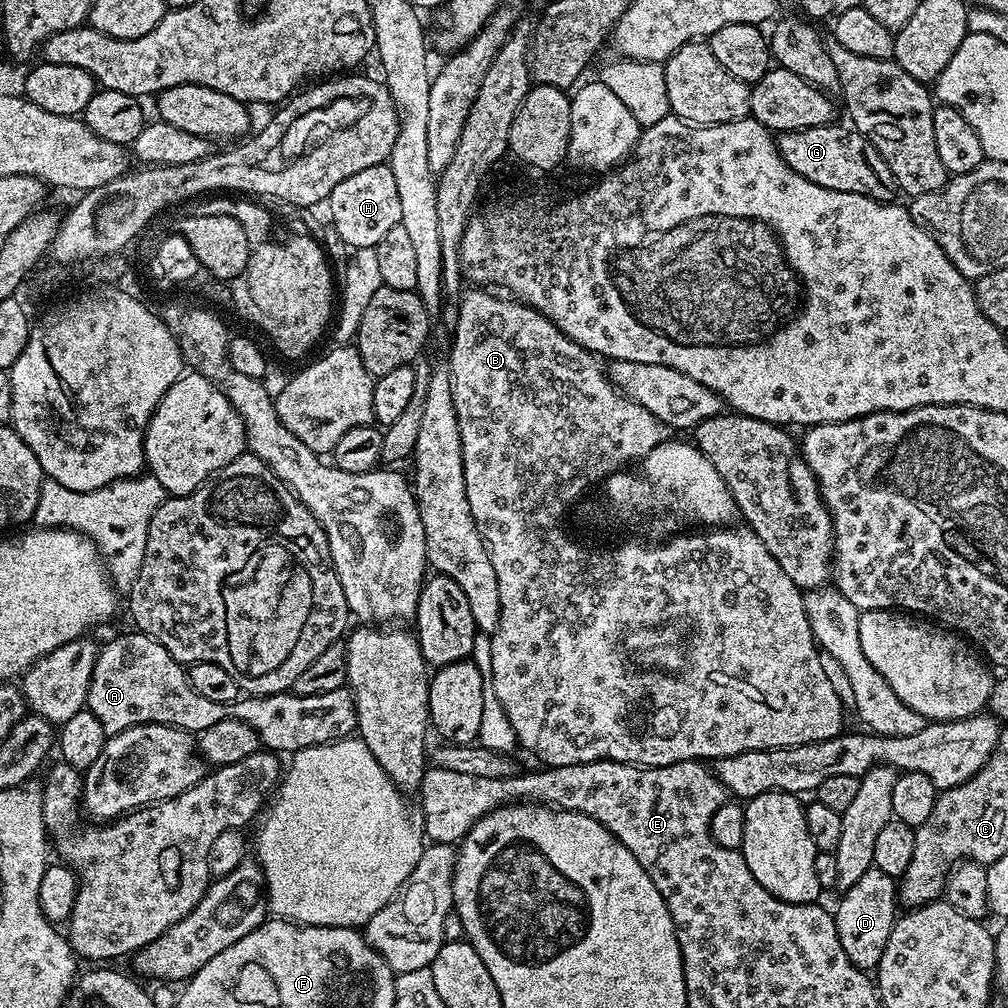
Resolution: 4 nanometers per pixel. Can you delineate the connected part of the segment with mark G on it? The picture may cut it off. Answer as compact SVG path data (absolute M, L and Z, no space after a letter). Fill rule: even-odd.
M839 123L823 124L806 130L781 132L775 137L776 148L782 162L826 190L838 190L846 194L862 194L883 204L895 201L898 196L896 179L886 166L886 158L858 131L851 127L839 128Z

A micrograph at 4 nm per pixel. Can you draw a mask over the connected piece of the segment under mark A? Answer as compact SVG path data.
M129 630L125 636L116 636L108 645L101 647L96 653L94 674L90 678L87 711L102 722L105 737L118 734L130 726L139 724L169 724L174 728L185 728L187 732L199 734L216 722L222 722L228 717L244 720L259 733L261 745L265 749L277 754L295 754L303 748L318 746L319 744L333 744L336 740L347 740L357 731L356 703L351 691L347 687L338 690L326 690L326 694L306 694L297 696L295 692L279 692L273 696L245 695L235 704L219 704L210 702L198 694L188 681L187 671L171 656L154 638L144 632Z

